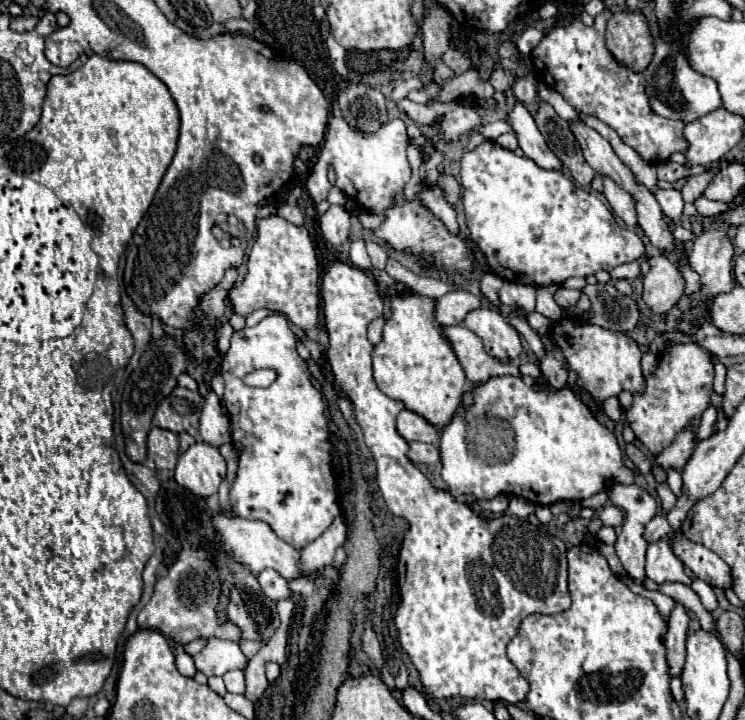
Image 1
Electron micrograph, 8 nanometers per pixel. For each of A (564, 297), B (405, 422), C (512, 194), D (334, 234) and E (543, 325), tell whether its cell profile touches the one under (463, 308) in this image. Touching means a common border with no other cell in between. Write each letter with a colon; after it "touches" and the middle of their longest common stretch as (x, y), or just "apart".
A: apart
B: apart
C: apart
D: apart
E: apart

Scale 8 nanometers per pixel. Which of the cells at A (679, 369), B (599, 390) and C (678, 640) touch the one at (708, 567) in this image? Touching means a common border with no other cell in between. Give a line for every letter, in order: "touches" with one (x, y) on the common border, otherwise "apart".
A: apart
B: apart
C: apart

